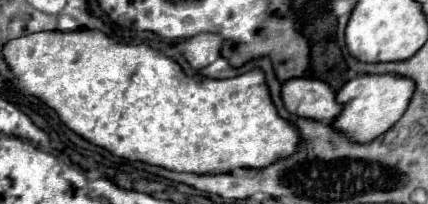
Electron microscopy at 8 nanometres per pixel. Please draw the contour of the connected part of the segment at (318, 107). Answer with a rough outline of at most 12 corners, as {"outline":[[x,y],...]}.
{"outline":[[314,78],[282,86],[290,114],[330,122],[340,114],[334,90]]}

